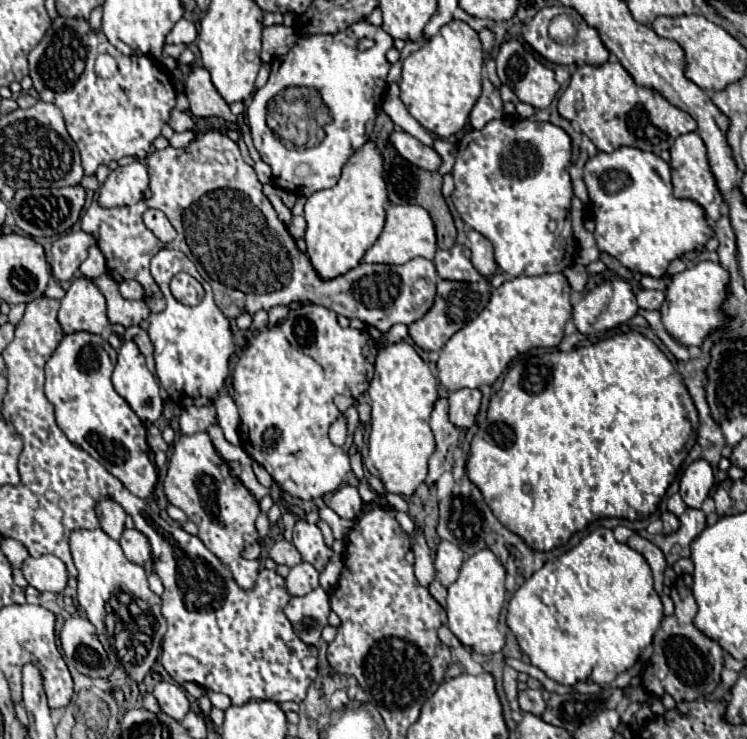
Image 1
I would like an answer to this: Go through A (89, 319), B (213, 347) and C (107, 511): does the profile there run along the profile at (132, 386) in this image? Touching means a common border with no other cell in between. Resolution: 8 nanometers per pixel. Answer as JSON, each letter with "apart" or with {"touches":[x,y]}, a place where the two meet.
{"A":"apart","B":{"touches":[158,382]},"C":"apart"}

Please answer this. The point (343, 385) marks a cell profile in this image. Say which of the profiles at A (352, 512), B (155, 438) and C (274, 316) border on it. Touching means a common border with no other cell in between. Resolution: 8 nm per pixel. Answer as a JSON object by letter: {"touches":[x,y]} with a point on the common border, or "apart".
{"A":{"touches":[336,490]},"B":"apart","C":{"touches":[281,321]}}

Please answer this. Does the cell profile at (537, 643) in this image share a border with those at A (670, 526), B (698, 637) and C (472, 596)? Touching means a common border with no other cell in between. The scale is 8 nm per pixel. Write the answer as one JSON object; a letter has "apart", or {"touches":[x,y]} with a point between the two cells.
{"A":"apart","B":{"touches":[657,629]},"C":{"touches":[505,605]}}

